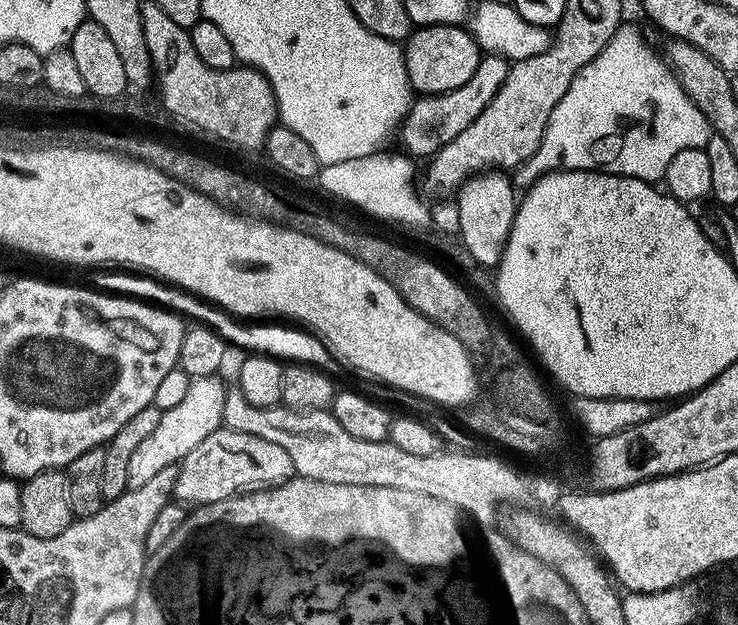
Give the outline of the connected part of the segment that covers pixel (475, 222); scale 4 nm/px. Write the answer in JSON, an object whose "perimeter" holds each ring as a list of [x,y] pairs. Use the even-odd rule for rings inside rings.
{"perimeter":[[[500,170],[475,173],[460,185],[458,195],[454,200],[461,223],[458,240],[464,243],[464,248],[474,263],[481,264],[489,270],[499,265],[516,217],[518,192],[516,196],[511,182],[504,176],[507,175]]]}

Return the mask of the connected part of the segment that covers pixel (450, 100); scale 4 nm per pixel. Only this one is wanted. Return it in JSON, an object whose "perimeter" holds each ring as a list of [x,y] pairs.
{"perimeter":[[[484,54],[481,55],[478,70],[474,70],[470,82],[458,86],[458,90],[444,92],[441,96],[420,96],[409,108],[404,123],[398,129],[398,137],[400,136],[401,142],[404,143],[403,151],[412,158],[431,158],[447,144],[454,142],[454,138],[458,138],[458,134],[462,134],[462,130],[466,130],[466,126],[470,126],[470,122],[474,122],[478,114],[486,110],[486,106],[490,106],[494,94],[502,90],[509,67],[509,61],[504,57]]]}

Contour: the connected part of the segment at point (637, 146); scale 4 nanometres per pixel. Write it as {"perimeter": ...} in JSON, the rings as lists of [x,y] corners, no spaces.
{"perimeter":[[[628,22],[621,23],[614,38],[570,82],[570,90],[562,94],[562,102],[554,106],[554,114],[546,122],[546,134],[538,150],[525,164],[520,165],[518,175],[524,186],[531,186],[548,172],[582,170],[583,172],[609,172],[615,176],[629,176],[649,182],[663,181],[666,166],[678,150],[707,148],[713,135],[707,118],[698,110],[681,86],[675,72],[650,45],[640,32],[635,32]]]}

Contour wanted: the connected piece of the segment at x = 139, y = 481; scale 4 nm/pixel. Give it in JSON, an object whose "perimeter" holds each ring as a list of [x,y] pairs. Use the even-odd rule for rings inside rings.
{"perimeter":[[[219,375],[197,376],[191,381],[186,395],[178,406],[161,411],[160,421],[150,435],[141,442],[130,457],[128,472],[128,487],[137,488],[146,482],[151,482],[161,470],[171,464],[179,465],[180,461],[198,446],[198,442],[204,441],[208,435],[214,434],[224,423],[224,398],[226,387],[220,381]]]}

